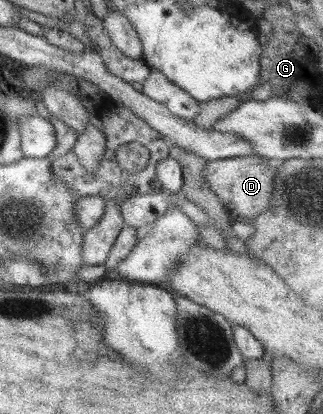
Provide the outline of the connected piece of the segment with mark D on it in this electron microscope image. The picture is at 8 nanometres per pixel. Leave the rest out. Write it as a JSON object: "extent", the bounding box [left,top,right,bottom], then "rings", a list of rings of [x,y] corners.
{"extent":[203,153,278,221],"rings":[[[254,153],[252,156],[208,160],[207,167],[203,169],[203,176],[229,212],[236,218],[246,221],[266,211],[271,205],[277,166],[278,162],[274,159],[269,160]]]}

